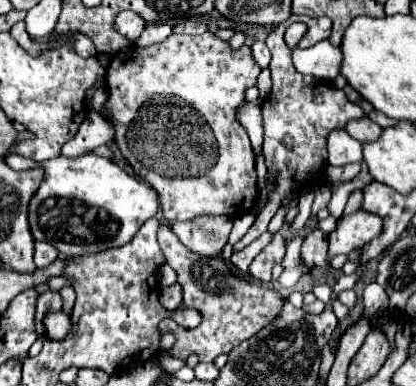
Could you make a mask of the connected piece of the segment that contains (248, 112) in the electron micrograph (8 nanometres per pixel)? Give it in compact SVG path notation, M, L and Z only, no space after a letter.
M245 103L237 111L239 123L247 129L254 154L257 156L262 152L263 145L263 118L261 105L259 103Z

